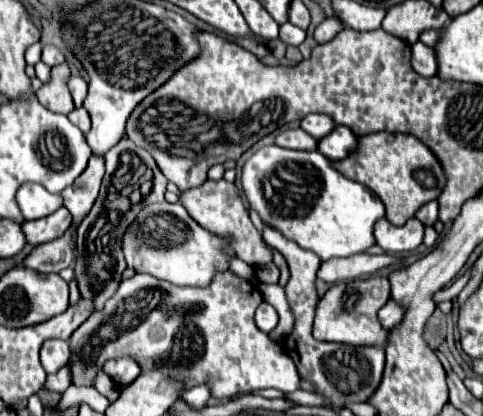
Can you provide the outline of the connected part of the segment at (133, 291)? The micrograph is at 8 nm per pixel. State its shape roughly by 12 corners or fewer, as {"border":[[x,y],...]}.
{"border":[[151,275],[69,339],[71,385],[109,359],[211,397],[299,389],[249,281]]}

